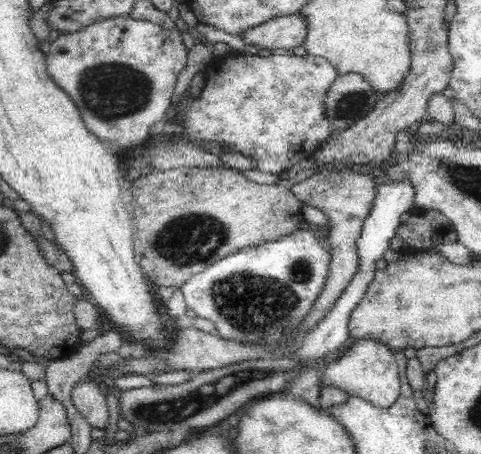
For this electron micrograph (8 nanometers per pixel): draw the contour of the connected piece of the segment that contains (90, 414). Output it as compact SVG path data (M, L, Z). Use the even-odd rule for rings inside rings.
M82 379L75 382L71 388L70 395L73 406L87 419L87 422L95 428L104 429L107 427L107 401L99 387L89 379Z

